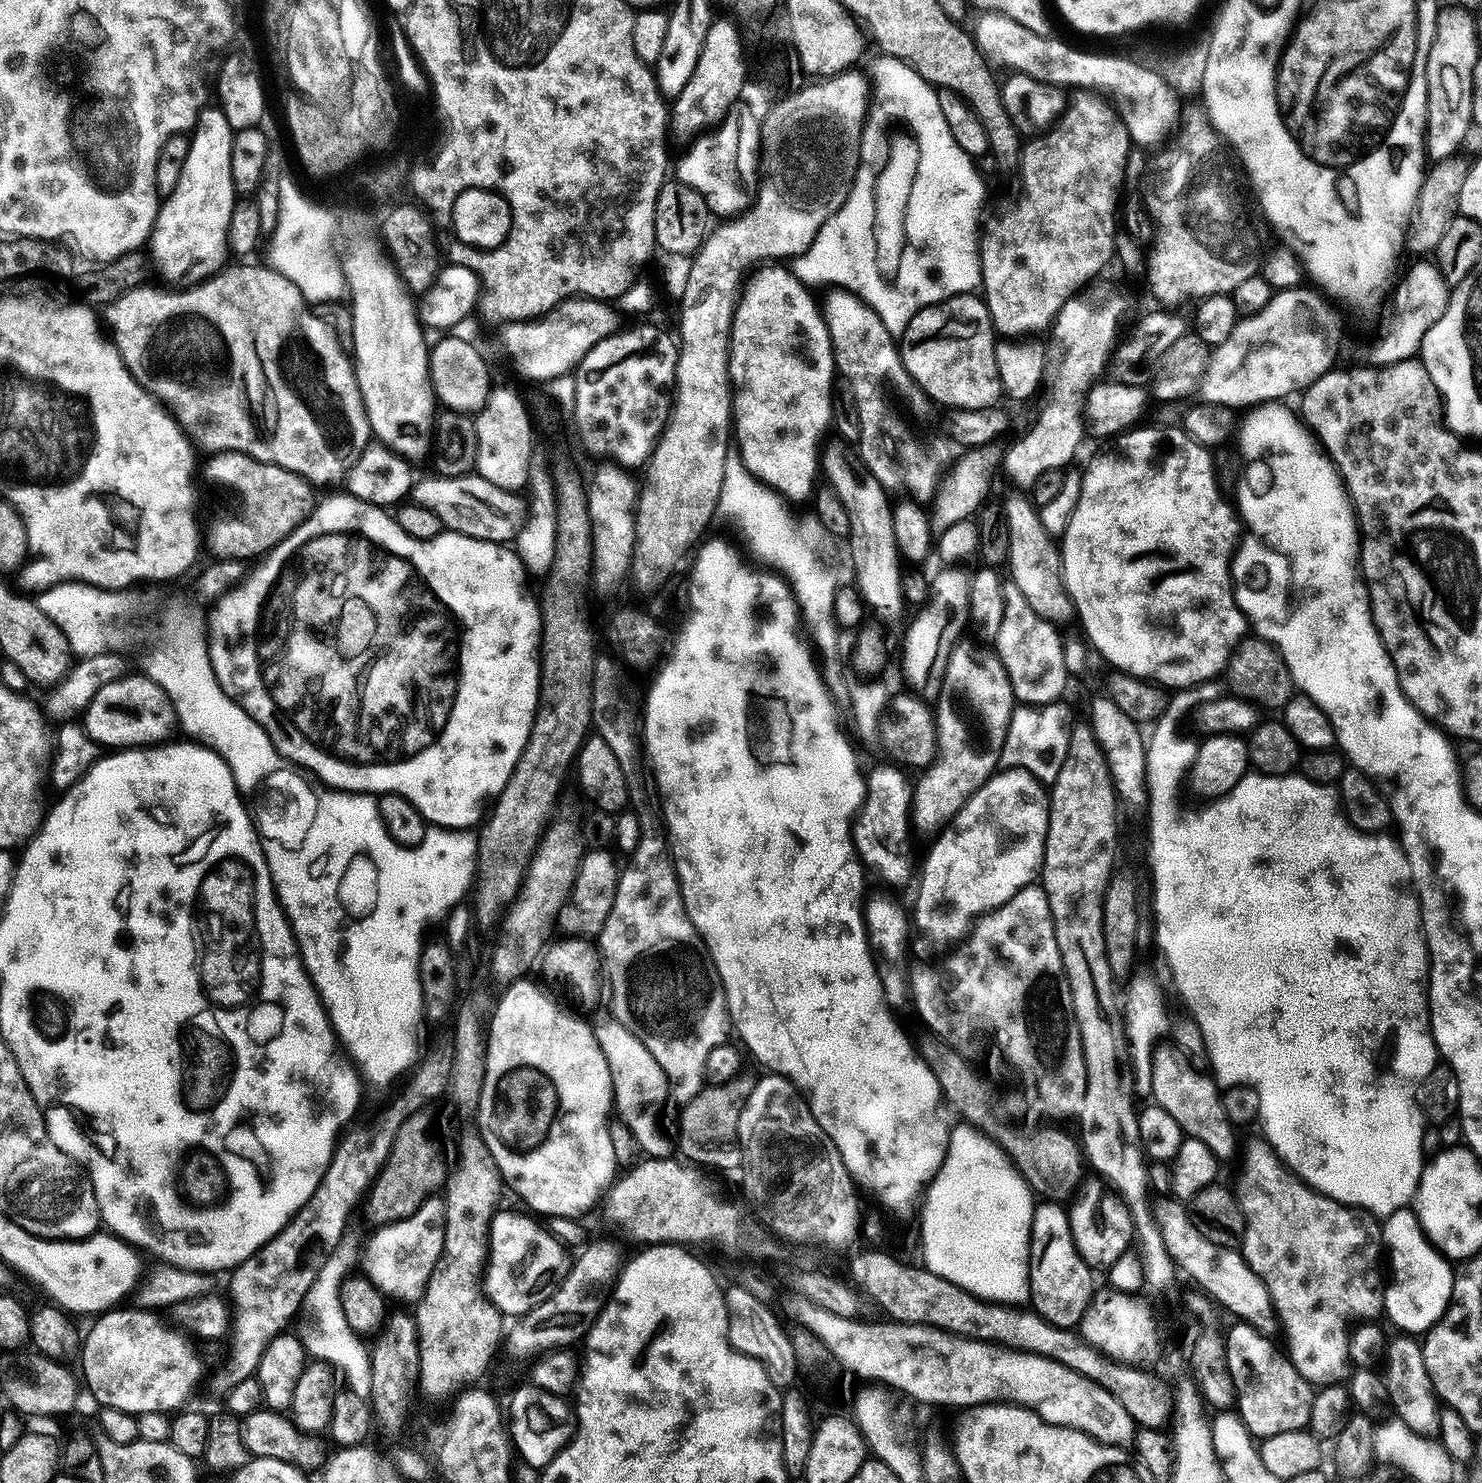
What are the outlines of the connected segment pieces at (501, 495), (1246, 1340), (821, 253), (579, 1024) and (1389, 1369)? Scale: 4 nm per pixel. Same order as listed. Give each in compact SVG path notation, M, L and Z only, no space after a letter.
M432 474L429 480L417 479L412 485L410 496L416 504L436 514L447 531L495 544L507 545L515 541L526 517L525 501L520 501L521 497L517 493L502 490L502 486L494 486L494 482L478 474Z
M1243 1322L1233 1325L1226 1332L1224 1353L1234 1389L1234 1404L1237 1404L1239 1418L1248 1427L1248 1433L1253 1438L1263 1438L1307 1429L1313 1385L1304 1379L1283 1351L1280 1353L1272 1345L1269 1337Z
M852 184L844 205L822 225L811 246L793 259L790 267L806 285L833 284L833 289L852 292L874 309L886 330L902 334L910 318L929 308L931 303L920 300L916 284L912 284L912 276L908 276L908 264L900 264L900 276L896 276L896 280L880 280L880 276L876 276L876 264L872 264L872 220L868 220L868 212L872 212L872 192L868 192L864 184Z
M528 979L509 983L503 989L504 997L501 1000L499 997L492 1009L482 1098L476 1107L474 1124L498 1166L503 1183L507 1187L509 1184L533 1208L533 1213L541 1212L544 1218L580 1218L583 1212L601 1203L618 1176L608 1129L614 1077L598 1046L593 1025L567 1012L554 997L547 996Z
M1396 1334L1384 1352L1382 1379L1388 1391L1387 1403L1392 1404L1395 1419L1400 1420L1419 1436L1435 1437L1440 1431L1441 1405L1432 1389L1430 1374L1426 1374L1424 1349L1419 1339L1408 1334Z

